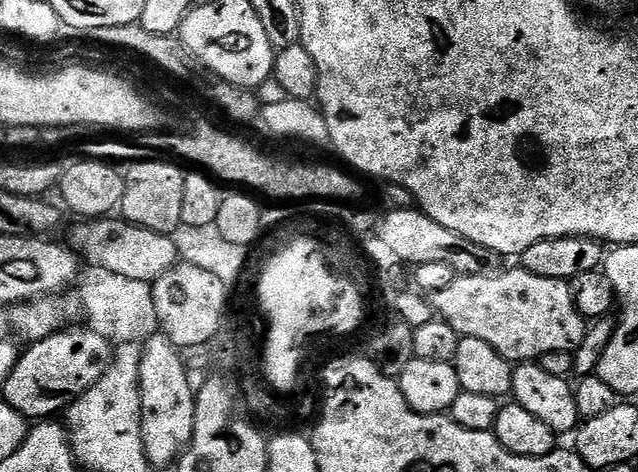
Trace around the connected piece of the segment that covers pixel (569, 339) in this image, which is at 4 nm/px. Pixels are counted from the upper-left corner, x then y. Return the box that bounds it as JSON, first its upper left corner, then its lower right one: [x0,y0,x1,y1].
[430,266,587,362]

